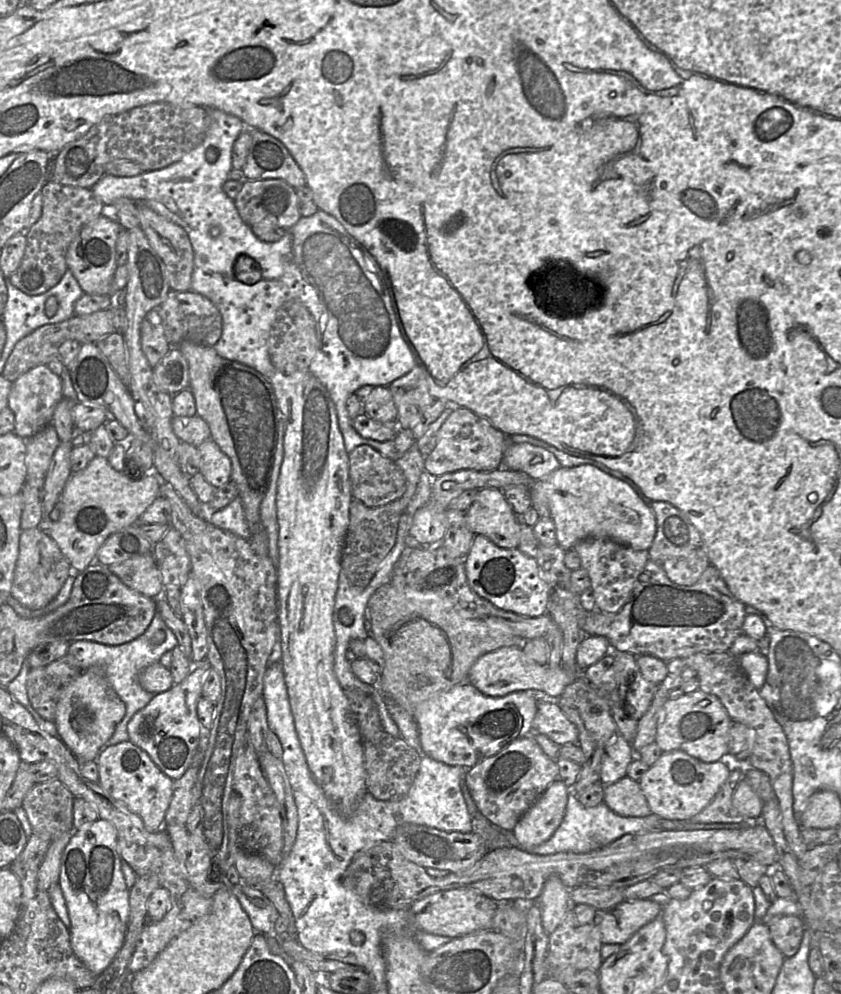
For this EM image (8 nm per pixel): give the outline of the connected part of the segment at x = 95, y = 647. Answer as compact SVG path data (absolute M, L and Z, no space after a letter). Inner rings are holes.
M158 611L155 613L145 632L132 641L119 645L108 645L87 640L77 640L70 643L68 654L73 655L78 660L83 670L91 667L102 668L108 683L126 706L125 716L116 726L113 735L107 741L105 747L129 740L129 735L127 732L129 721L132 719L135 713L144 708L154 696L154 694L146 691L140 685L140 672L147 666L159 662L161 656L166 651L171 651L177 645L178 641L174 632L166 625ZM157 630L163 630L166 637L162 644L153 646L151 645L150 640L152 635Z

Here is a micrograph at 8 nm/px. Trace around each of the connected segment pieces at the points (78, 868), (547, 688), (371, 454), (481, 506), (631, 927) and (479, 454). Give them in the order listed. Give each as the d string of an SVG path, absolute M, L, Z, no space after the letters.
M103 819L74 830L65 847L58 884L70 918L70 944L75 955L96 976L113 961L124 944L129 922L129 892L121 869L117 831Z
M521 646L502 647L479 657L469 671L467 682L487 696L502 697L516 691L538 690L553 698L560 698L573 680L565 669L539 665L522 654Z
M361 444L350 453L349 476L353 498L366 506L379 507L399 499L406 491L406 477L395 461L383 456L370 445Z
M482 488L465 512L466 522L475 534L482 534L501 548L518 548L520 526L517 514L503 490Z
M651 899L624 900L616 906L597 911L594 922L598 924L603 944L622 945L641 927L662 914L663 906Z
M454 407L442 424L435 448L424 457L425 471L432 476L462 469L492 471L503 467L502 458L506 449L506 435L490 421L466 407Z

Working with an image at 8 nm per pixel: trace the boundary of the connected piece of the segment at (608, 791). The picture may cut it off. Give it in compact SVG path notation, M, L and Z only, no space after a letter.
M627 776L604 786L604 803L623 817L645 817L652 814L639 782Z

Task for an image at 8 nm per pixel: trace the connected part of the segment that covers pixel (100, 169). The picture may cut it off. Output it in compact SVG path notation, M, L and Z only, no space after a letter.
M168 102L150 103L106 116L55 154L54 171L50 179L62 185L91 189L105 174L106 165L114 160L130 160L139 164L143 171L164 168L198 146L209 123L207 108Z

